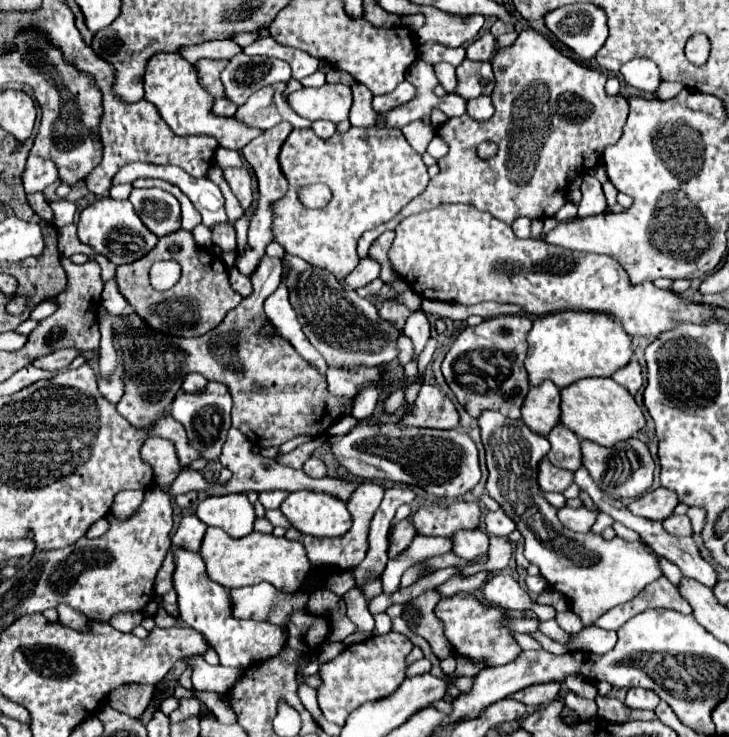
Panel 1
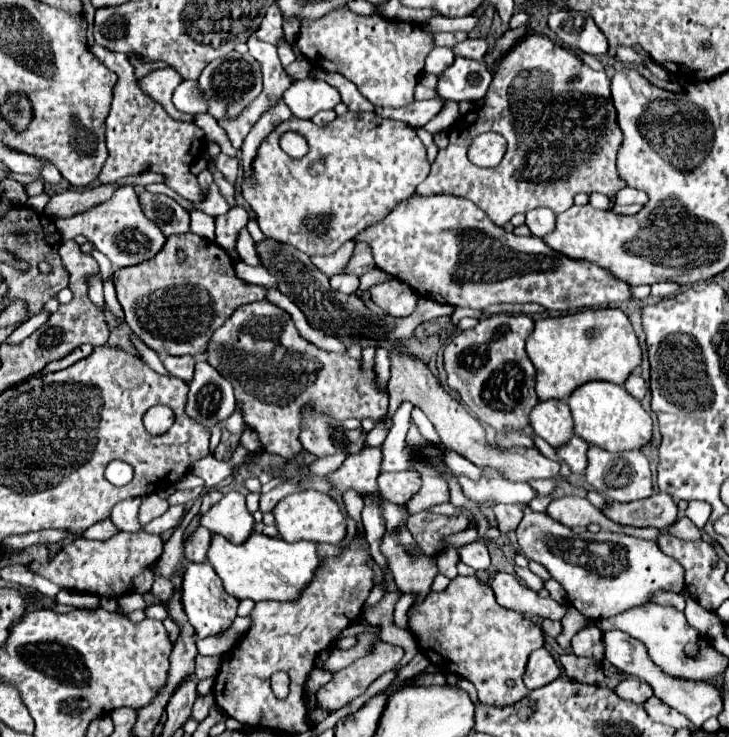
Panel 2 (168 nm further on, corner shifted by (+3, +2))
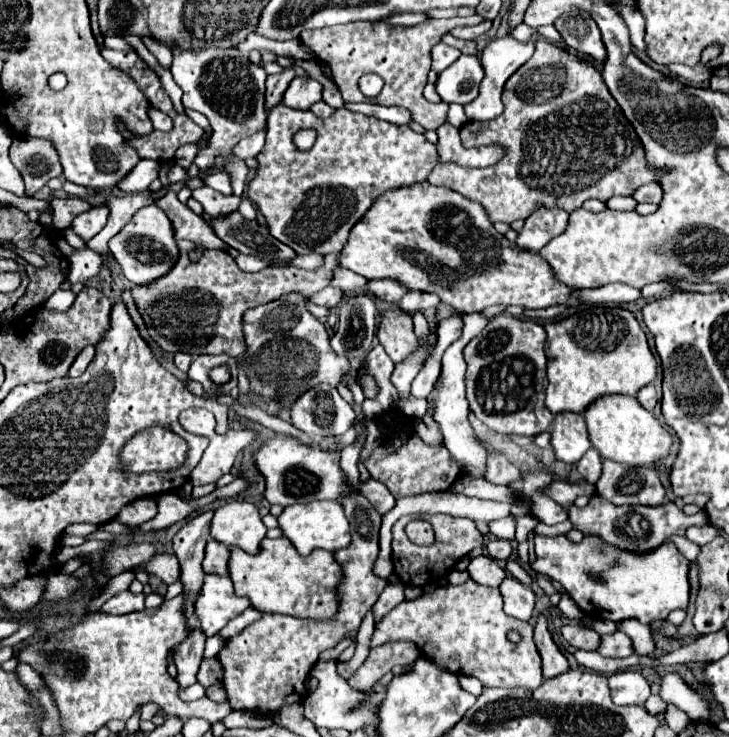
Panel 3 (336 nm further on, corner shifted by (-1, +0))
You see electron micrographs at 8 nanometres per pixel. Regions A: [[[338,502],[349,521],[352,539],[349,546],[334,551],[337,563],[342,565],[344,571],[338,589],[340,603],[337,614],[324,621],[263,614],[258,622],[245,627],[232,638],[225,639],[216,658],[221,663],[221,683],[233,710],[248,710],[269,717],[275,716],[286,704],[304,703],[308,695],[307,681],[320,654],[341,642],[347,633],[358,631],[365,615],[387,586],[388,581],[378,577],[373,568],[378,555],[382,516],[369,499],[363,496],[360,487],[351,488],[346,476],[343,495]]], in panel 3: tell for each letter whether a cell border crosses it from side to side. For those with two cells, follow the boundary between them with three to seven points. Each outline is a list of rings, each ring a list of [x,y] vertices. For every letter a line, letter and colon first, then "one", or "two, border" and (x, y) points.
A: one

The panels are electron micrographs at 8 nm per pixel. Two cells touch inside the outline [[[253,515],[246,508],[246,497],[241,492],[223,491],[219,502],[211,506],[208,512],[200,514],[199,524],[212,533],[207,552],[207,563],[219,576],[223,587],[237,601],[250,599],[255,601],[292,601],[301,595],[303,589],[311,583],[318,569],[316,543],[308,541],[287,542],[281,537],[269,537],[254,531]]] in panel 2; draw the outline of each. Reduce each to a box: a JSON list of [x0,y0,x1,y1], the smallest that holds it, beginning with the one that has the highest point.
[[199,490,254,544],[207,531,318,601]]

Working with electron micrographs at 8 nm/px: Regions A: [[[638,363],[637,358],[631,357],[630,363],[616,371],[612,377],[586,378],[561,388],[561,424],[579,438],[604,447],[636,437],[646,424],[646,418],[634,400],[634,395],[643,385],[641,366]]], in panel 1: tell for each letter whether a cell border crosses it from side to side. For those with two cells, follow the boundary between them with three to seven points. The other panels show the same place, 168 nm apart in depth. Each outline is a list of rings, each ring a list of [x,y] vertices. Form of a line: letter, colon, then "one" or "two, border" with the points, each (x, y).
A: two, border (610, 377), (622, 385), (633, 395)

